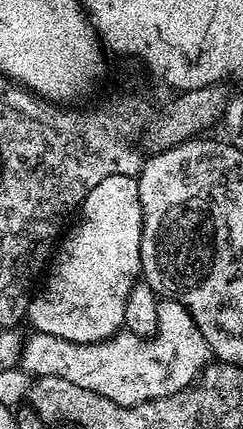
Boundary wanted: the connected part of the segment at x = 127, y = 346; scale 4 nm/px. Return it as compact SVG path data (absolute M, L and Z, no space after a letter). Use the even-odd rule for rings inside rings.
M160 299L157 331L150 339L139 337L128 330L120 331L101 342L73 342L65 338L57 338L47 333L32 333L23 343L19 366L31 373L32 377L57 376L87 388L113 400L119 406L135 406L149 400L160 399L161 396L176 394L184 387L185 382L194 379L193 374L199 370L203 360L212 356L211 348L201 336L188 310L175 299Z

